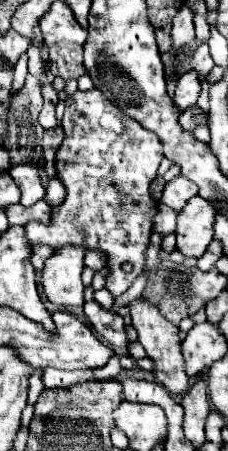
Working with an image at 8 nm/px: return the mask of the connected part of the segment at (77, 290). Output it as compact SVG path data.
M59 249L45 261L41 283L47 299L57 307L81 307L83 301L83 257L85 249Z

